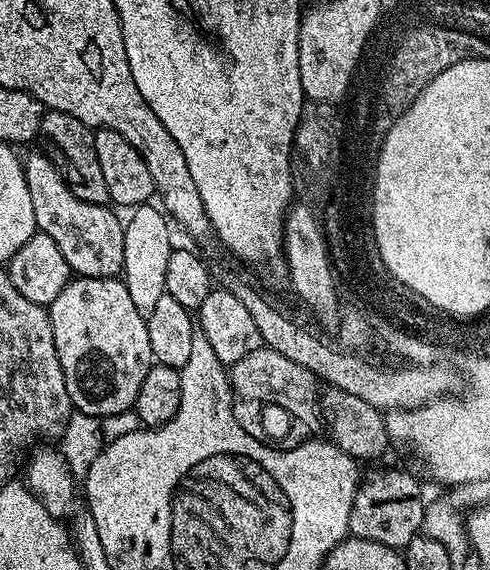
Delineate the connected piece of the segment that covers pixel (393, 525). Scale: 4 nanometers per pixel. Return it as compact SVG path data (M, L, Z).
M377 469L362 476L351 503L348 536L383 543L383 547L401 551L422 532L427 496L421 485L401 469Z

